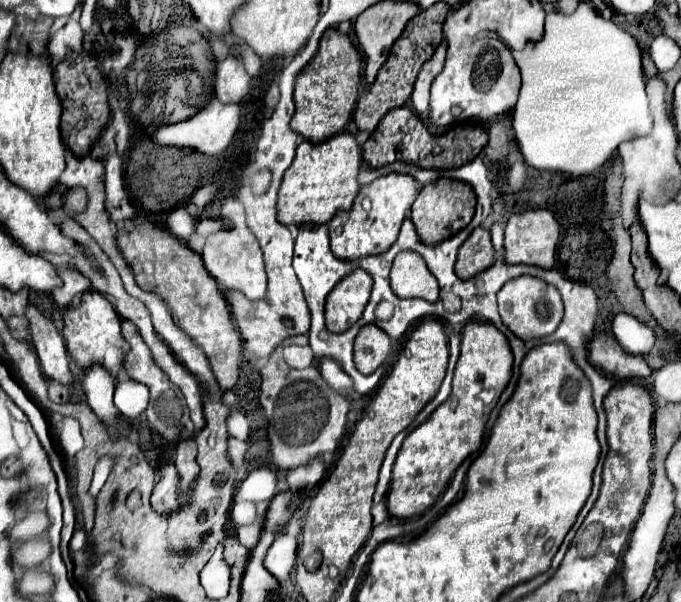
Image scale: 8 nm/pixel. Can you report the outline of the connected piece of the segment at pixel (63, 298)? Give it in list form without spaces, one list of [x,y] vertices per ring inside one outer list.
[[[61,269],[61,279],[63,279],[63,287],[55,289],[53,293],[53,299],[61,309],[69,307],[75,295],[83,295],[85,291],[89,291],[89,279],[83,277],[77,269]]]

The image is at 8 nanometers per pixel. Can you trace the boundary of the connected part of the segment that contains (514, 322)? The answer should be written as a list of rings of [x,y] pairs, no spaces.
[[[521,275],[507,281],[497,293],[497,303],[503,323],[525,341],[551,335],[563,319],[563,301],[555,285],[549,285],[547,281],[541,281],[539,277],[531,275]]]

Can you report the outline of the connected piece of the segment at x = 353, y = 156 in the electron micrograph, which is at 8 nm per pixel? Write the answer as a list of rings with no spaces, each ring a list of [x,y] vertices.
[[[337,133],[323,143],[303,141],[297,147],[293,165],[285,171],[279,201],[277,201],[277,217],[283,225],[301,225],[329,223],[337,211],[347,211],[353,205],[353,199],[359,193],[357,173],[361,167],[361,147],[357,145],[351,133]]]

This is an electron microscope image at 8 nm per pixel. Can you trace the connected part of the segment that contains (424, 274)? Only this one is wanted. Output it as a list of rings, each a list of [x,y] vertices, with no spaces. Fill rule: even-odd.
[[[401,251],[391,267],[391,289],[397,297],[419,297],[425,301],[439,299],[439,285],[425,259],[419,253]]]

